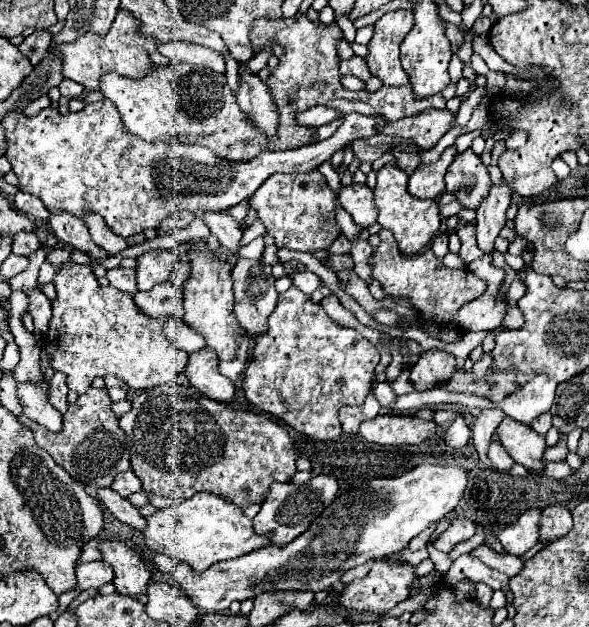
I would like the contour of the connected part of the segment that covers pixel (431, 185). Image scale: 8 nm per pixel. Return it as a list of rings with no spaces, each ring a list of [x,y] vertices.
[[[451,145],[441,153],[441,157],[435,163],[419,165],[409,177],[409,193],[421,199],[441,197],[445,191],[445,183],[443,183],[445,171],[455,157],[457,157],[457,149]]]

